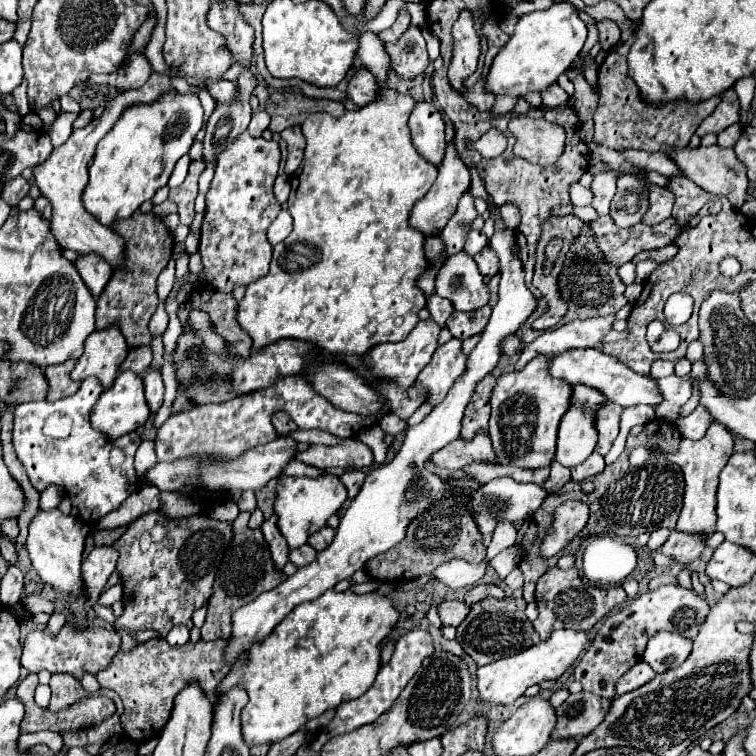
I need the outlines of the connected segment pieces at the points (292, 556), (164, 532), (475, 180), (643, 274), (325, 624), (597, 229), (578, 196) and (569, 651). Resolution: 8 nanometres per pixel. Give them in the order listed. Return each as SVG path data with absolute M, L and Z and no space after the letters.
M305 544L301 548L295 548L295 550L289 552L289 560L295 566L307 566L307 564L311 564L311 560L315 560L315 556L317 556L317 550L311 548L309 544Z
M149 512L139 516L127 526L121 538L113 544L119 550L117 570L123 582L123 604L125 604L123 614L113 624L115 632L121 636L121 652L129 652L131 648L139 646L133 632L155 630L157 638L165 638L173 626L183 624L187 628L193 628L191 616L195 610L207 606L207 600L211 598L211 592L213 592L217 564L221 562L231 540L233 540L231 522L221 522L221 520L209 518L207 514L169 520L159 512Z
M469 168L469 174L471 174L471 186L469 186L471 194L479 196L479 198L483 198L487 202L487 190L483 188L483 180L479 180L479 172L475 168Z
M643 260L643 262L639 262L637 264L639 266L639 272L637 272L637 278L639 278L639 282L645 282L647 280L647 276L659 266L659 262L653 262L653 260Z
M327 590L319 598L295 606L285 616L285 620L277 624L275 632L267 636L267 640L261 640L259 644L255 644L255 648L243 652L231 672L221 680L215 696L223 696L223 692L229 692L235 686L245 688L249 694L249 702L241 712L241 732L245 744L275 744L277 740L283 740L301 730L307 720L321 716L325 710L337 708L341 702L359 698L375 682L381 666L379 644L391 632L397 618L399 612L385 596L357 596L349 590Z
M601 216L599 220L591 222L591 228L597 234L601 252L605 252L607 260L617 266L625 264L641 250L653 250L673 244L679 232L683 232L683 226L673 216L655 226L639 222L631 228L615 228L609 216Z
M581 184L571 186L571 202L577 206L589 206L593 202L593 192L583 188Z
M555 630L551 634L551 638L545 642L539 642L515 656L507 656L493 664L481 666L477 672L479 696L493 704L511 704L519 696L523 696L523 692L529 686L539 684L543 680L555 680L555 678L563 676L573 666L573 662L581 656L581 652L587 648L589 642L591 642L589 630Z

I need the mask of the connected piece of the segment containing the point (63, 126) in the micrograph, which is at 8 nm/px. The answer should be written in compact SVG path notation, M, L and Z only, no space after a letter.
M61 112L61 114L57 116L57 120L55 120L51 126L47 126L47 134L49 134L51 144L53 144L55 148L63 146L63 144L69 140L69 136L71 136L71 132L73 132L73 128L71 128L73 120L75 120L75 114Z

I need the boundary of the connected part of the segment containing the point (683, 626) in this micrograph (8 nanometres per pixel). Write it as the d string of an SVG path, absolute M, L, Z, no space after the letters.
M679 584L659 586L657 590L641 594L637 600L611 612L603 620L603 624L597 626L597 634L591 646L575 666L573 672L575 680L583 684L585 692L595 692L601 698L613 698L615 682L631 668L631 664L641 660L647 640L651 636L655 636L661 630L669 630L669 632L679 632L685 638L695 638L709 610L711 606L705 594L697 594L693 588L683 588Z

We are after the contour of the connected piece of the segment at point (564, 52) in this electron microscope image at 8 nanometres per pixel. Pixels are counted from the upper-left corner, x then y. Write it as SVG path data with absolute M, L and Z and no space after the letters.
M553 2L547 10L523 14L507 46L495 56L491 72L487 76L487 90L495 94L525 96L533 90L545 90L553 84L577 58L587 40L587 26L579 18L577 8L571 2Z

